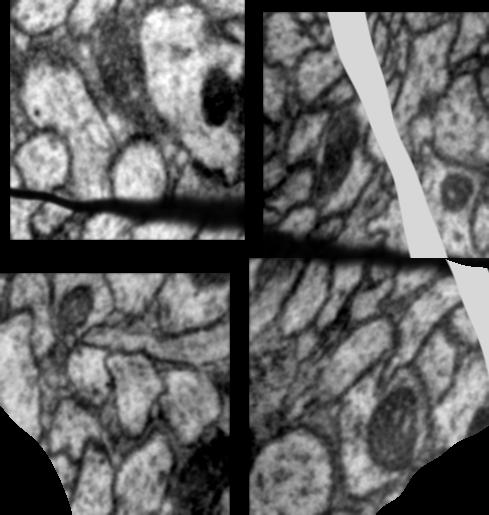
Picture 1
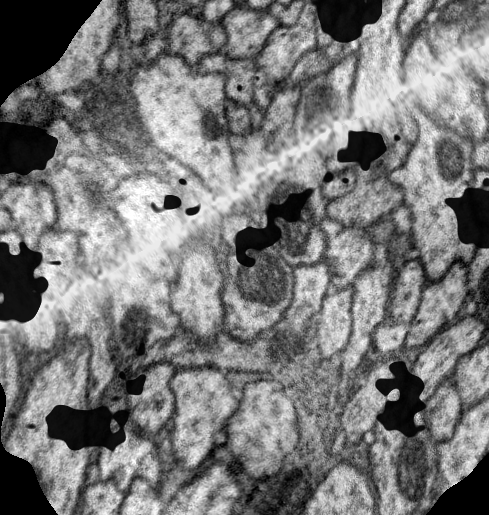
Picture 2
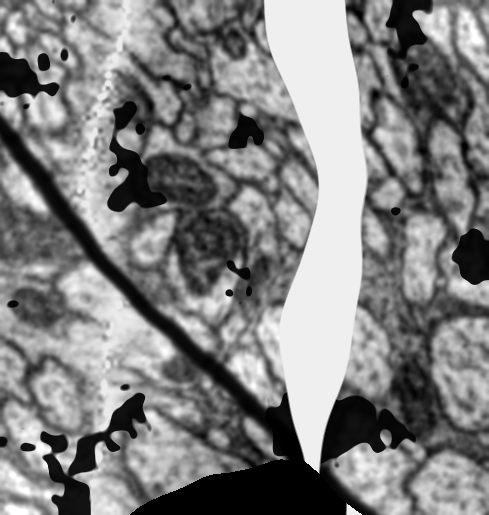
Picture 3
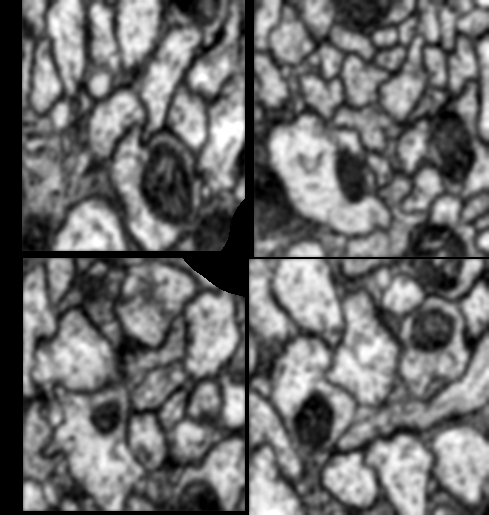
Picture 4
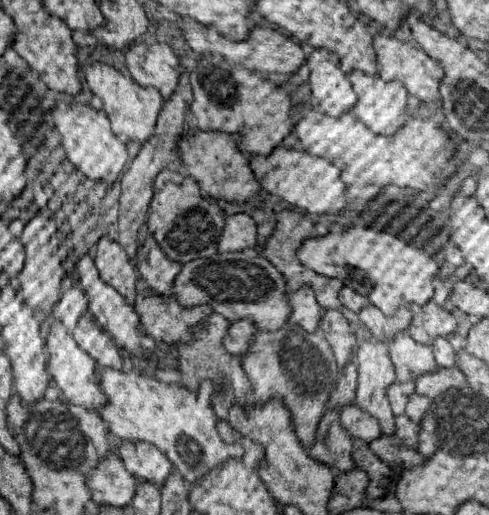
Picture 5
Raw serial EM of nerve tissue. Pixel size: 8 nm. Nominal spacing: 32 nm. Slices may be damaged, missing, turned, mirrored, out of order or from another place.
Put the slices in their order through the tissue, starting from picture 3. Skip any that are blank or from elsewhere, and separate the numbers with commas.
3, 2, 5, 1, 4

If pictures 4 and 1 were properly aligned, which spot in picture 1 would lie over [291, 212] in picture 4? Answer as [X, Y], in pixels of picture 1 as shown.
[141, 94]

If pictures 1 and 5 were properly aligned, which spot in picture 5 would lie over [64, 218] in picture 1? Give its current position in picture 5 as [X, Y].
[316, 83]

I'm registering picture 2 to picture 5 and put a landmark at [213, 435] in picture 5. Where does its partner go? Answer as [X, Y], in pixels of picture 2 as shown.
[421, 142]

